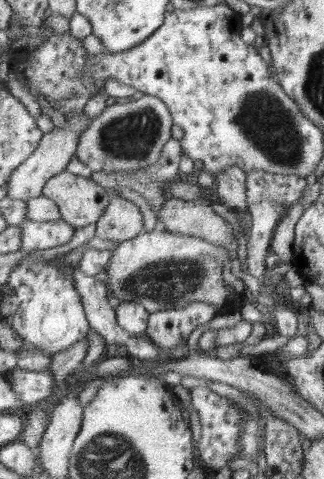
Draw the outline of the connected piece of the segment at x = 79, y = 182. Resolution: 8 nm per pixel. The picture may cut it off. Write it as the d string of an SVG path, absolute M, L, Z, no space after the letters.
M64 171L48 181L48 184L44 186L43 195L53 199L61 209L63 220L76 228L98 223L112 198L110 191L100 186L96 181L74 175L70 171Z

